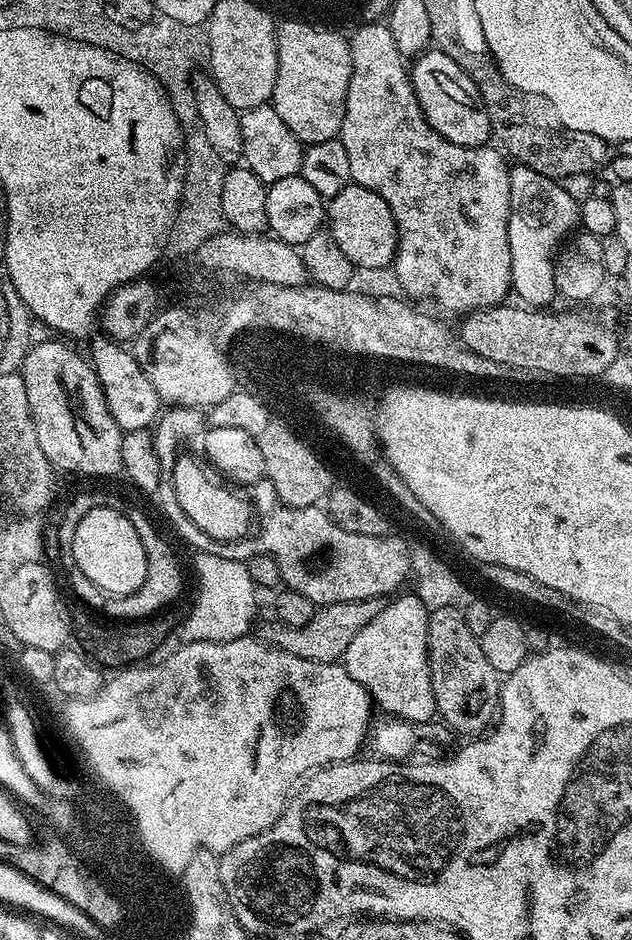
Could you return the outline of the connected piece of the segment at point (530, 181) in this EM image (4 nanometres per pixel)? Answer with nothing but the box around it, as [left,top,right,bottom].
[508,164,579,310]

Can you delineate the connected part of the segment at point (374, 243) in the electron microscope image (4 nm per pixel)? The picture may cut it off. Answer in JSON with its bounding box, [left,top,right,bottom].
[326,184,396,269]

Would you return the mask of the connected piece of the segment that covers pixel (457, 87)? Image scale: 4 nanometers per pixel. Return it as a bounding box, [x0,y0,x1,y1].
[410,50,492,148]

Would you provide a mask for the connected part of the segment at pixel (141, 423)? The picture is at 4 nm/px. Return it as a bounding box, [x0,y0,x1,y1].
[90,334,162,433]

